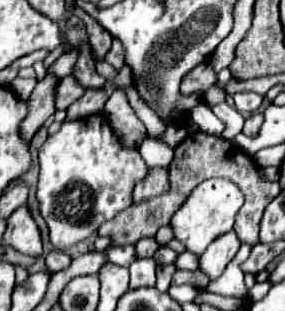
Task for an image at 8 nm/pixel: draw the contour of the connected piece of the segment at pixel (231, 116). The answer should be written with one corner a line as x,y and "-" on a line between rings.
221,103
221,105
215,105
213,107
213,113
227,125
227,131
229,131
229,139
233,141
241,129
243,129
243,123
245,123
245,117
237,111
234,107
227,103

